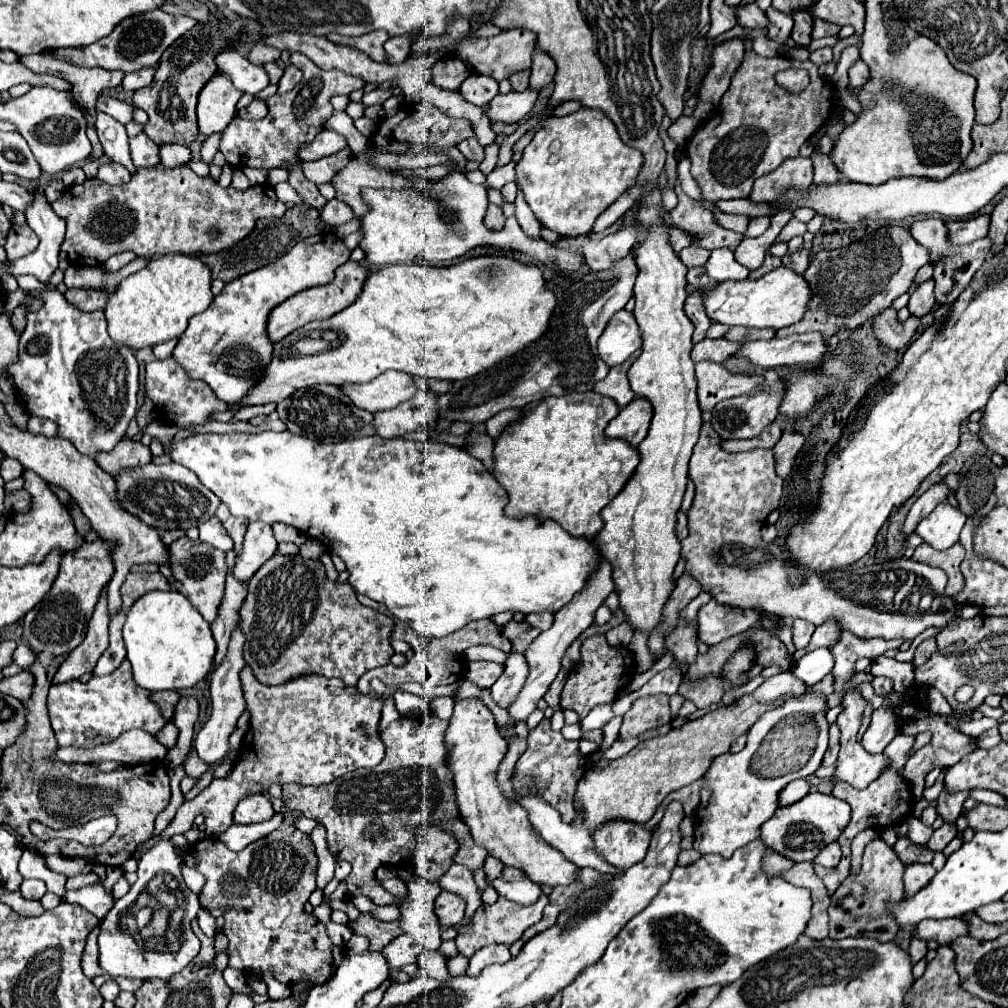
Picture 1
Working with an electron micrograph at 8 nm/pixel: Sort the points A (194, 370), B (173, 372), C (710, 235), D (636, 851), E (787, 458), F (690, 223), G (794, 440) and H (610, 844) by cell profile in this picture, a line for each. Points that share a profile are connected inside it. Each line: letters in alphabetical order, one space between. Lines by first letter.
A
B
C F
D H
E G

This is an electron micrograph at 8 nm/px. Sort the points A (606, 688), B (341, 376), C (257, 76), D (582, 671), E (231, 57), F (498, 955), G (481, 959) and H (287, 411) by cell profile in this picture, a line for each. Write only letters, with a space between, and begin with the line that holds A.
A D
B
C E
F G
H

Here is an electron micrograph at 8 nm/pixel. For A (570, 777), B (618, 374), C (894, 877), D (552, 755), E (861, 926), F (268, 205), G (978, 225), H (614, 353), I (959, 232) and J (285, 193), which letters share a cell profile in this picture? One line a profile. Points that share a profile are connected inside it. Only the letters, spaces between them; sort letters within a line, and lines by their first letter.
A D
B
C E
F
G I
H
J

